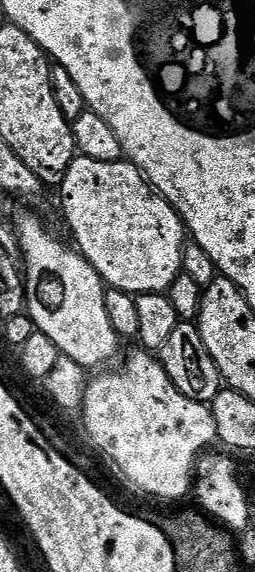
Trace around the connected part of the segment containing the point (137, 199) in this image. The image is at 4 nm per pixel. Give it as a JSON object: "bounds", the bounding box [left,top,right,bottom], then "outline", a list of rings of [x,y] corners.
{"bounds":[59,155,185,297],"outline":[[[77,155],[67,169],[59,194],[76,250],[108,286],[134,297],[152,291],[165,293],[175,277],[182,274],[185,224],[177,210],[145,182],[134,163],[91,161],[91,157]]]}

